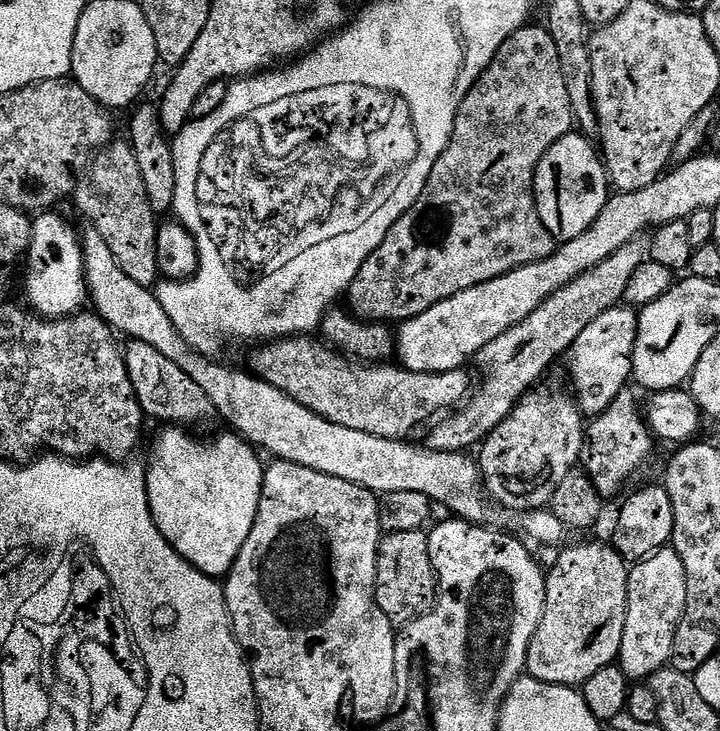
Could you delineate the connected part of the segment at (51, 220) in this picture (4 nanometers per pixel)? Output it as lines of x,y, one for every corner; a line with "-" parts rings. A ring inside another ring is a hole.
48,212
32,220
32,245
28,247
28,300
37,313
52,318
57,314
72,314
86,304
86,280
82,248
68,233
63,220

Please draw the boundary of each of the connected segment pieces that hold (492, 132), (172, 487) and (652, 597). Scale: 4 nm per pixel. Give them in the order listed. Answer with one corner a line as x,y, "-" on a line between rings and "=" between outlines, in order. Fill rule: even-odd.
544,26
520,29
517,27
510,34
510,38
506,38
506,42
502,42
498,54
494,54
488,69
478,77
472,89
466,94
466,98
454,118
454,130
450,134
450,142
446,146
446,150
442,150
438,162
434,162
434,170
430,170
430,178
428,185
424,187
424,193
417,198
414,206
410,206
410,210
406,210
400,215
398,222
394,222
394,226
386,234
386,238
380,243
378,250
374,250
374,254
370,254
366,258
366,262
362,262
362,270
358,270
354,282
348,287
346,293
346,301
348,300
349,304
347,307
350,309
351,315
360,322
373,324
384,324
389,322
388,320
396,320
395,322
412,320
415,316
426,314
426,310
438,306
438,302
446,302
450,298
454,298
454,294
458,294
462,290
470,290
474,286
485,284
499,276
505,276
516,268
525,268
553,256
558,251
558,241
550,234
550,230
546,230
546,226
536,209
536,167
542,162
546,150
550,150
550,146
554,146
554,142
558,142
558,138
569,135
573,128
570,93
566,91
566,78
562,74
562,62
558,62
558,46
554,42
554,38
=
168,426
164,433
157,438
152,444
152,457
148,460
148,476
146,475
146,487
148,489
148,505
152,511
154,522
158,526
158,530
162,534
162,538
166,538
166,542
172,549
178,553
183,560
190,562
192,567
200,572
205,572
207,576
213,578
227,577
228,572
234,566
238,554
242,550
242,546
246,546
246,538
250,538
250,530
254,530
254,522
258,518
258,506
262,498
262,486
264,485
264,469
265,461
260,461
261,453
257,451
253,445
249,444
243,436
231,431
224,430
221,436
216,436
213,440
195,440
192,436
187,436
183,432
183,427
=
660,548
654,555
631,565
626,591
628,609
626,626
622,630
622,646
618,666
628,675
629,681
647,681
655,672
669,667
672,647
678,626
686,610
686,570
676,549

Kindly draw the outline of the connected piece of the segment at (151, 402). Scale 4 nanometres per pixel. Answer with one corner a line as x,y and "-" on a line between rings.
133,340
128,344
124,352
124,361
130,374
130,382
134,386
134,394
142,406
145,417
156,420
168,420
164,422
184,422
180,420
196,420
210,410
210,405
202,386
186,374
186,370
174,366
170,358
158,354
154,346
148,346
146,342

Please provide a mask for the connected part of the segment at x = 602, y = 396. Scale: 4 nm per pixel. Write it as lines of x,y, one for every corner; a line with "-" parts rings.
617,306
606,310
578,338
572,343
570,355
567,357
568,368
572,371
572,384
576,387
578,407
580,411
589,417
595,418
601,411
610,406
612,395
625,391
633,379
632,374
632,350
636,344
635,311

